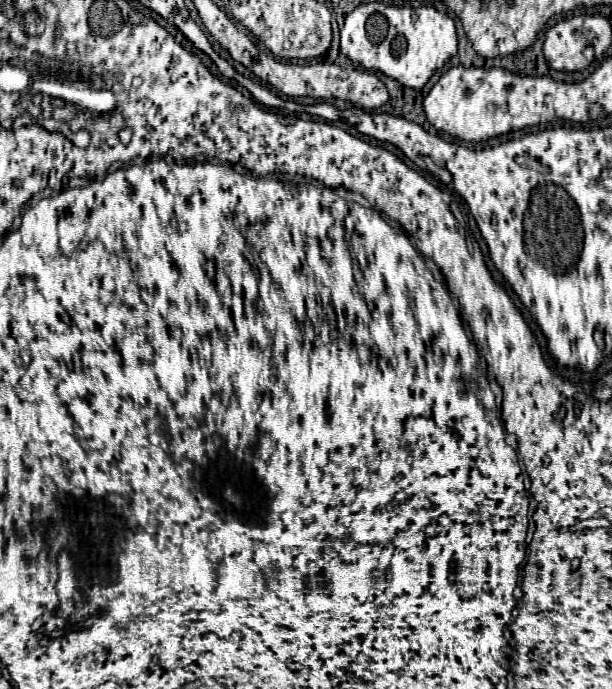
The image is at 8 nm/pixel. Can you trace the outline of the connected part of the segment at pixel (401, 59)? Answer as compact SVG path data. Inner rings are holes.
M366 3L356 7L340 31L340 51L366 69L374 69L400 81L404 87L422 89L428 79L442 69L458 51L455 21L434 7L413 9L384 3ZM394 39L394 53L392 53Z

